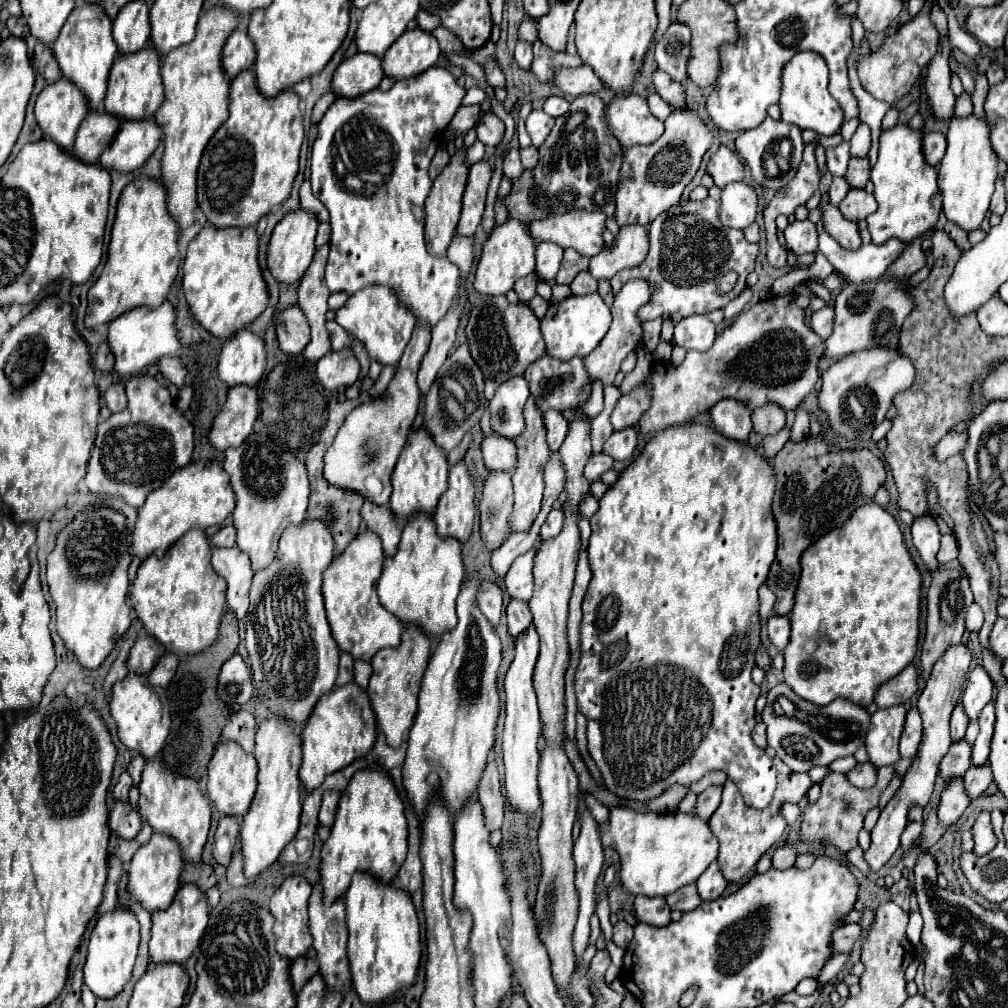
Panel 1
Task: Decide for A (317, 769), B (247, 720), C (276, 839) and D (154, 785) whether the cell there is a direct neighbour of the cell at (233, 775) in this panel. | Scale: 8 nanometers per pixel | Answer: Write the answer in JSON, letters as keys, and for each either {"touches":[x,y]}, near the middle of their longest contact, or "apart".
{"A":"apart","B":{"touches":[237,744]},"C":{"touches":[256,785]},"D":{"touches":[208,799]}}

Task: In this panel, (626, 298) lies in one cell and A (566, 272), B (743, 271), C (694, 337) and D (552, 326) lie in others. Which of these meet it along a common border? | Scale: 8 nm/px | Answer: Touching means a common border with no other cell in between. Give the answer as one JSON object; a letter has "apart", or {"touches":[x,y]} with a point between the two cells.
{"A":"apart","B":{"touches":[630,280]},"C":"apart","D":{"touches":[604,336]}}

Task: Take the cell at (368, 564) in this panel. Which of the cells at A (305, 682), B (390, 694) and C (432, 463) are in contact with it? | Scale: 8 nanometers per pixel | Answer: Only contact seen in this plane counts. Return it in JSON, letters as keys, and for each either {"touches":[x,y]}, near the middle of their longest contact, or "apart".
{"A":{"touches":[324,606]},"B":{"touches":[389,647]},"C":"apart"}

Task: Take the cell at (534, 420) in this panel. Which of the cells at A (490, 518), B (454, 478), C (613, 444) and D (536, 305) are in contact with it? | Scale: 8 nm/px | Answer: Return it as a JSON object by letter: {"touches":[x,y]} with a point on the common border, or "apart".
{"A":{"touches":[513,503]},"B":"apart","C":"apart","D":"apart"}

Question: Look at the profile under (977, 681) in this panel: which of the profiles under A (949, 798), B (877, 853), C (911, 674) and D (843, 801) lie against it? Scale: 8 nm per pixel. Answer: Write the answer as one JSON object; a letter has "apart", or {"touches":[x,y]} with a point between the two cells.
{"A":"apart","B":{"touches":[964,685]},"C":"apart","D":"apart"}

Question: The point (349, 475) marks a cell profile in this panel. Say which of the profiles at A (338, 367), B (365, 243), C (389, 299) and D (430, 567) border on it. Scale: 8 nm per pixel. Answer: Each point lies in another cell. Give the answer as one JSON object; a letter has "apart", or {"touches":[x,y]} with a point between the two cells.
{"A":"apart","B":{"touches":[425,323]},"C":{"touches":[407,343]},"D":"apart"}

